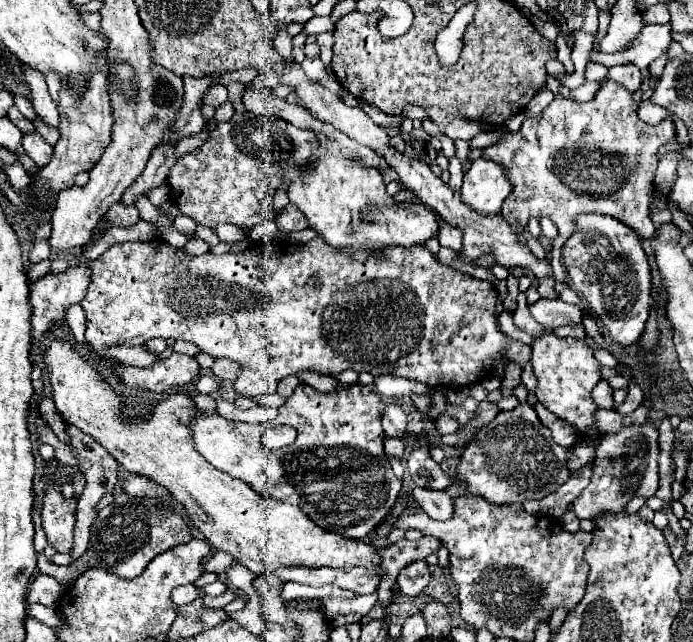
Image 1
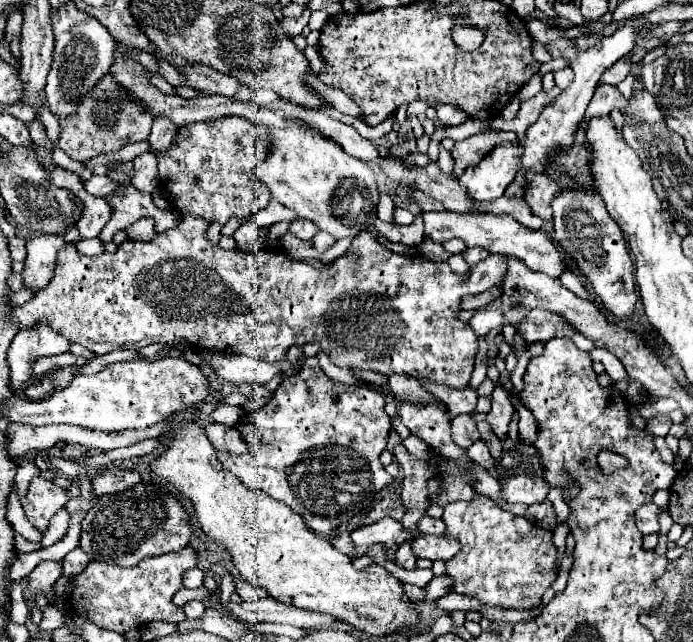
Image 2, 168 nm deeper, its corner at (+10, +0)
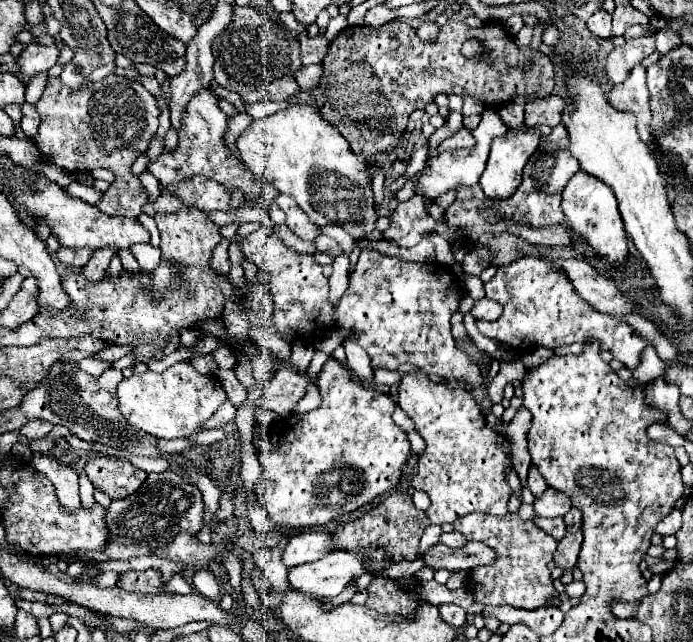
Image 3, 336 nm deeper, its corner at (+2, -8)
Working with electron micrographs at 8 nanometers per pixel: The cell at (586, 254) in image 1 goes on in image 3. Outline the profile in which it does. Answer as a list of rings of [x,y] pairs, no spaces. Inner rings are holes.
[[[578,170],[568,186],[562,192],[562,210],[568,218],[572,232],[576,232],[582,240],[586,240],[602,258],[608,262],[622,264],[628,258],[628,236],[622,224],[622,216],[618,212],[616,196],[612,188],[608,188],[602,180],[594,178],[592,174]]]

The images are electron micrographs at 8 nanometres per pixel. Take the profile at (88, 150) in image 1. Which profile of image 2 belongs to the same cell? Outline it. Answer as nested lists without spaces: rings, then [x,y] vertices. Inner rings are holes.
[[[72,2],[64,10],[52,10],[52,16],[56,16],[56,20],[52,20],[56,46],[46,88],[48,88],[50,112],[58,120],[64,120],[76,114],[76,106],[84,102],[98,84],[98,80],[108,74],[114,54],[114,38],[96,18],[78,10]]]

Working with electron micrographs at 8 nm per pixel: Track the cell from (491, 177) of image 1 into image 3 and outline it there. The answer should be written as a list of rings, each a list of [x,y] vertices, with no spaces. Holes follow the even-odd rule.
[[[508,132],[508,136],[494,138],[486,170],[480,178],[480,186],[488,198],[508,198],[522,180],[522,168],[528,158],[538,150],[542,132]]]

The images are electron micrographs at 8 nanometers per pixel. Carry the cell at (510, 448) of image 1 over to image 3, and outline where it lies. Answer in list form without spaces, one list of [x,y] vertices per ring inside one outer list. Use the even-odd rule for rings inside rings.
[[[548,488],[540,498],[536,498],[534,502],[534,510],[538,516],[546,516],[546,518],[554,518],[554,516],[564,516],[568,510],[572,508],[572,502],[568,500],[568,496],[564,496],[562,492],[556,492],[554,488]]]

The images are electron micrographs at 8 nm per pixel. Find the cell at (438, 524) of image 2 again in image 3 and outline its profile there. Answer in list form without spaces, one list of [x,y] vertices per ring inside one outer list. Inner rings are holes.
[[[450,532],[450,534],[442,534],[440,542],[448,548],[462,548],[466,544],[466,538],[460,532]]]

